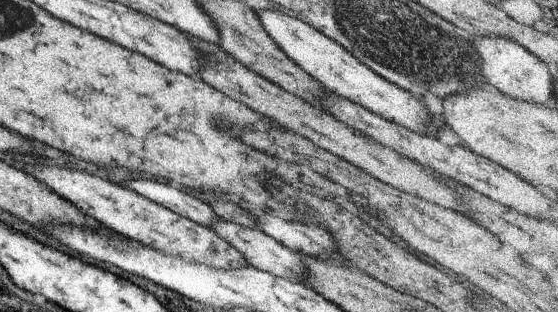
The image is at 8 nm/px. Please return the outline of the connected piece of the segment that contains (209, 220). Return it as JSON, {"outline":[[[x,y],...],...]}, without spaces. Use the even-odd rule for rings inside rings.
{"outline":[[[141,178],[125,180],[122,183],[123,186],[136,192],[139,196],[143,196],[179,216],[188,218],[195,224],[211,228],[219,220],[207,202],[197,198],[193,192],[187,192],[178,186],[167,186],[167,184],[161,184],[155,180]]]}

